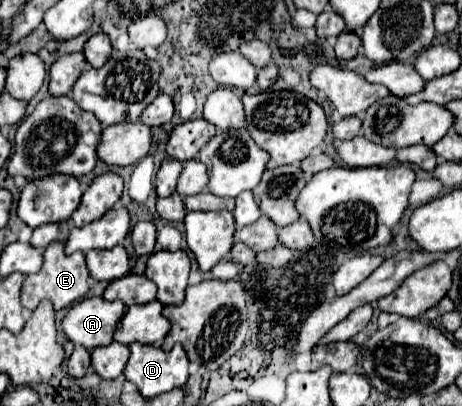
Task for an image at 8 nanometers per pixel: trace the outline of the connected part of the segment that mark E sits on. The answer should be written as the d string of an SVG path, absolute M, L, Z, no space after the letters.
M52 242L46 252L44 252L44 264L40 268L40 272L36 274L28 274L24 284L22 284L22 306L28 310L34 310L40 300L48 298L54 304L54 310L62 310L78 300L82 300L90 288L88 284L88 268L84 262L84 254L76 252L72 256L64 254L64 244L62 242Z

